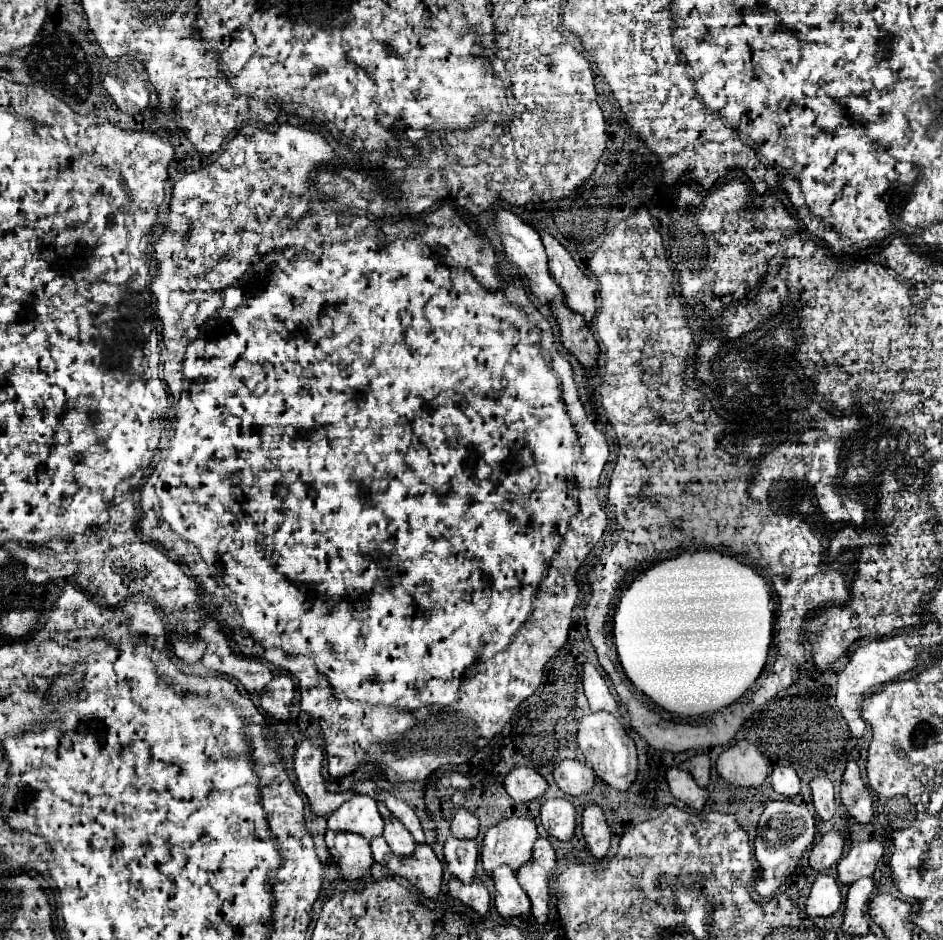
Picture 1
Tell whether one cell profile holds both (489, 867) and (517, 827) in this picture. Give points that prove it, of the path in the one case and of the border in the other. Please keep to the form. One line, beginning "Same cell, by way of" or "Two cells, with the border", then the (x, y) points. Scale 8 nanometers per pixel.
Same cell, by way of (502, 859)

